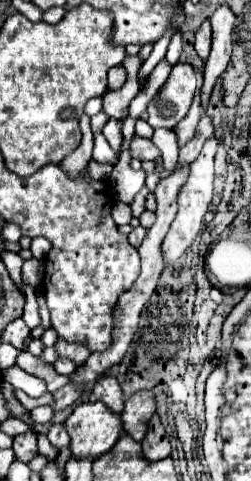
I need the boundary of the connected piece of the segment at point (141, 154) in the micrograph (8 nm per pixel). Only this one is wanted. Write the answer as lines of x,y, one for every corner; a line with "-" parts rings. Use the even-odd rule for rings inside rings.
134,135
132,143
130,143
130,155
132,155
132,159
138,159
138,161
158,161
160,149
150,139

